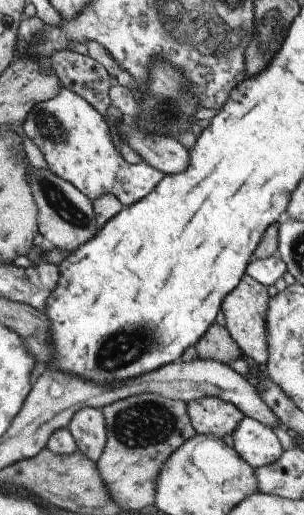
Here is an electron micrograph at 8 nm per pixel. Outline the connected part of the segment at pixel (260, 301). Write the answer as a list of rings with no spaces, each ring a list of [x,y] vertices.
[[[245,273],[241,282],[225,297],[221,304],[221,310],[225,314],[225,326],[229,330],[229,334],[237,342],[243,357],[246,359],[251,357],[257,364],[267,364],[267,360],[269,360],[269,346],[267,346],[269,299],[267,287]]]

